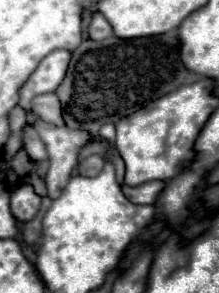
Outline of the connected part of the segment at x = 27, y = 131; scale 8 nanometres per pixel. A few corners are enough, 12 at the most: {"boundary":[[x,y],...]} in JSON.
{"boundary":[[24,126],[24,150],[36,162],[48,158],[32,126]]}

